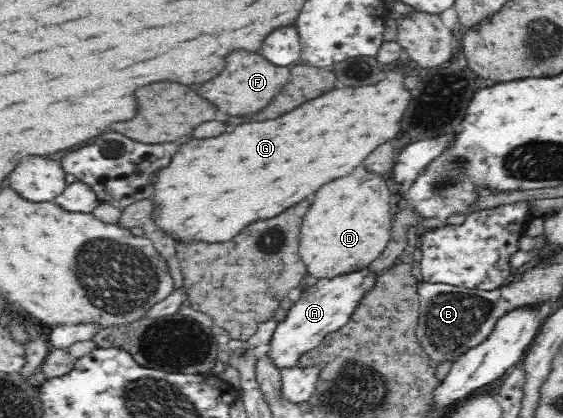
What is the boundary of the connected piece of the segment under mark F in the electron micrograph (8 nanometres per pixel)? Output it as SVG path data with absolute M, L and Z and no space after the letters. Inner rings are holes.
M235 51L229 59L227 69L213 81L199 87L199 95L217 103L221 113L229 117L251 117L265 109L273 97L283 89L283 85L289 81L289 69L287 67L273 67L265 57L261 55L245 55L245 51Z

